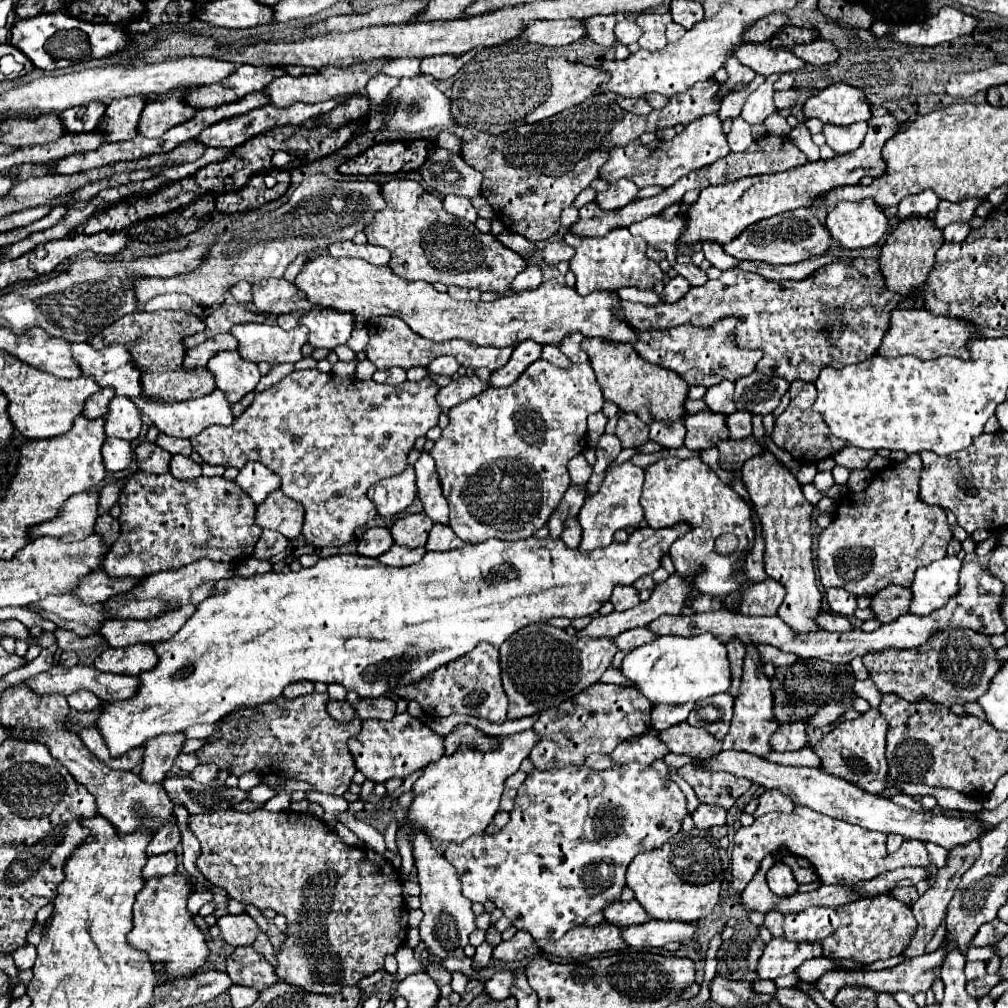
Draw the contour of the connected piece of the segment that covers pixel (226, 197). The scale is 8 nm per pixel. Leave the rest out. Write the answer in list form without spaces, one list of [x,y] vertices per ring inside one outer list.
[[[275,169],[271,175],[275,175],[275,179],[277,179],[277,185],[273,189],[263,187],[261,175],[255,175],[255,179],[251,179],[245,187],[219,195],[217,197],[217,209],[221,213],[239,213],[239,211],[259,209],[265,203],[279,199],[287,191],[287,187],[291,183],[291,175],[283,169]]]

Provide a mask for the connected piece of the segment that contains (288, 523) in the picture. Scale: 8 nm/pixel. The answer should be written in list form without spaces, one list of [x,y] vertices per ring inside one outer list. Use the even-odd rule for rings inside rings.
[[[277,489],[257,505],[255,525],[259,525],[261,529],[273,529],[287,539],[297,539],[303,525],[303,507]]]

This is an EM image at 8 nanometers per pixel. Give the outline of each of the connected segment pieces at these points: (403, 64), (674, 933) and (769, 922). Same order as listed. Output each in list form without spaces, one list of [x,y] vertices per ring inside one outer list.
[[[409,57],[409,59],[391,59],[383,69],[383,73],[387,75],[393,75],[393,77],[417,77],[421,75],[421,69],[419,69],[419,59],[415,57]]]
[[[653,919],[643,925],[623,927],[623,941],[631,947],[663,947],[669,941],[687,943],[695,933],[695,927],[679,921]]]
[[[775,911],[767,913],[763,925],[771,931],[773,937],[781,937],[783,935],[783,915],[781,913],[775,913]]]

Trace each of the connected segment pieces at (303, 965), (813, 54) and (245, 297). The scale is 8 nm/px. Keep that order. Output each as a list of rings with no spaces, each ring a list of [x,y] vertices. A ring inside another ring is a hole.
[[[263,809],[257,811],[211,811],[211,813],[201,813],[201,815],[191,815],[189,817],[189,829],[193,831],[193,835],[201,841],[201,857],[197,859],[197,867],[201,869],[201,873],[217,887],[223,887],[227,891],[227,895],[231,899],[243,901],[243,903],[253,903],[259,909],[273,909],[281,915],[287,917],[287,929],[285,929],[285,943],[281,947],[281,951],[277,953],[277,967],[275,967],[275,975],[289,983],[295,985],[303,991],[309,993],[317,993],[317,995],[337,995],[343,991],[343,987],[357,987],[359,981],[371,973],[375,973],[377,969],[383,967],[383,959],[389,953],[395,953],[407,937],[407,907],[401,895],[401,877],[397,875],[395,867],[379,853],[373,853],[369,849],[353,849],[347,847],[345,843],[341,843],[341,839],[337,837],[335,829],[331,829],[329,825],[325,825],[325,821],[309,815],[309,813],[295,813],[295,811],[279,811],[279,813],[269,813]]]
[[[815,39],[807,45],[795,45],[795,49],[791,49],[799,59],[803,59],[809,65],[825,65],[825,63],[833,63],[837,61],[839,53],[835,49],[835,45],[831,45],[829,41],[821,41]]]
[[[239,281],[239,285],[233,285],[229,291],[239,303],[249,303],[251,301],[251,285],[247,281]]]

